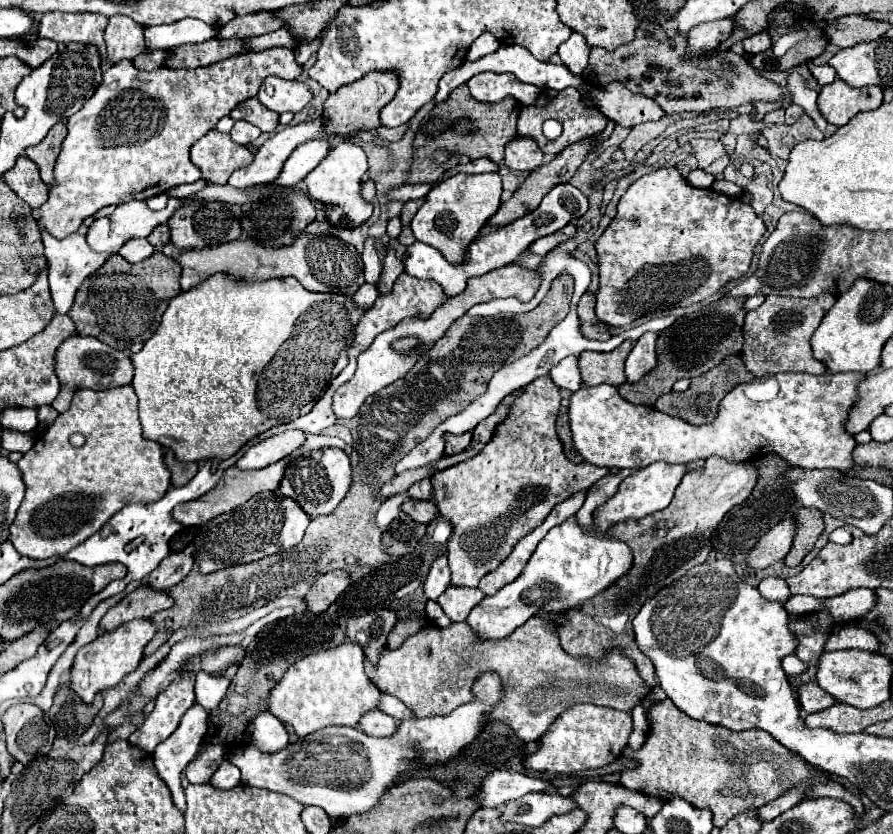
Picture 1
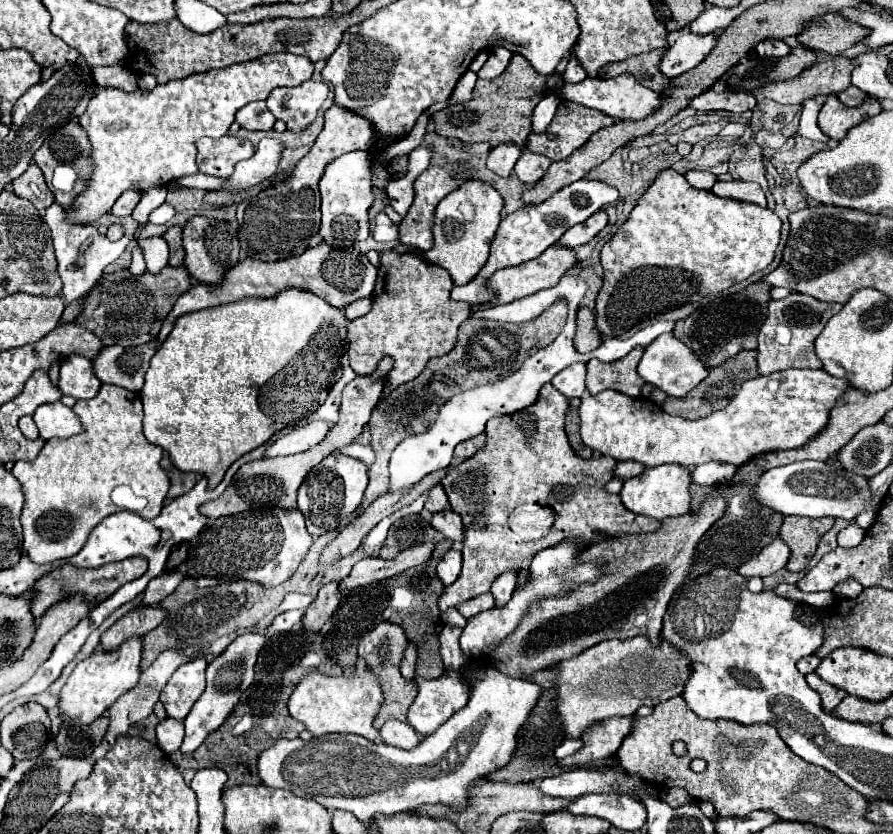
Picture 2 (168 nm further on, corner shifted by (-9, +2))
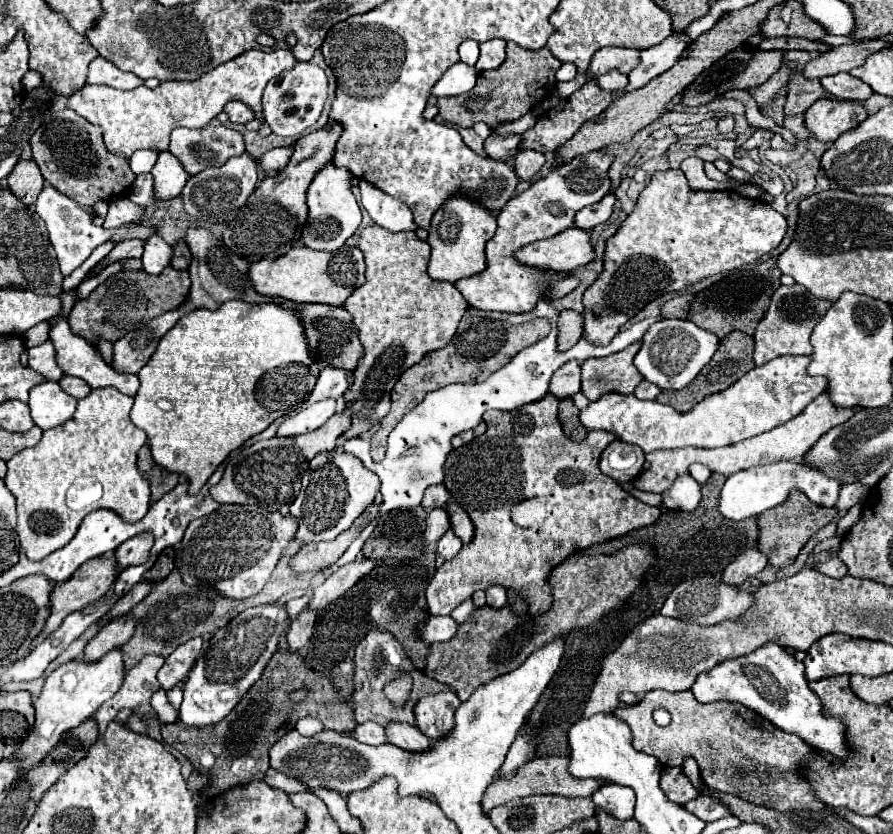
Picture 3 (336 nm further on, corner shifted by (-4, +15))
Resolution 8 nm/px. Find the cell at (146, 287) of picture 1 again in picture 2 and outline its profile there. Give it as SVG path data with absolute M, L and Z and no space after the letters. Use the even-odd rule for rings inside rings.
M165 266L159 274L143 272L139 276L129 270L103 274L93 290L85 296L77 322L93 332L105 346L141 346L157 338L163 320L171 312L175 300L191 288L191 276L185 266Z

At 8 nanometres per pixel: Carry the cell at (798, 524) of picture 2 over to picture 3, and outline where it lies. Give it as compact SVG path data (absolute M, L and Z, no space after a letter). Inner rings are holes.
M790 491L788 499L780 505L776 505L774 509L762 513L758 517L758 549L762 553L766 553L768 557L768 565L774 567L788 567L794 563L794 559L798 557L800 549L804 547L804 543L824 525L828 525L834 517L838 515L838 511L834 507L822 507L812 503L802 491Z

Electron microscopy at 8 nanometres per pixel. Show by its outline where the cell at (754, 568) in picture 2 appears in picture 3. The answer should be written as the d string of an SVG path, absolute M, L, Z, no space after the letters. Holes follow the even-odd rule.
M756 547L746 549L746 553L742 553L740 557L734 559L734 563L730 563L724 573L722 573L722 583L740 587L746 579L754 577L756 573L760 573L766 567L766 555L758 553Z

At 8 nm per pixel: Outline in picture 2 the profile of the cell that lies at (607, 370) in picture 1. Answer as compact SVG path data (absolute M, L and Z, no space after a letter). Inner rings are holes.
M635 346L621 362L599 362L593 358L587 362L587 390L599 394L603 390L617 390L627 396L637 398L643 386L643 378L637 374L637 364L643 356L643 348Z

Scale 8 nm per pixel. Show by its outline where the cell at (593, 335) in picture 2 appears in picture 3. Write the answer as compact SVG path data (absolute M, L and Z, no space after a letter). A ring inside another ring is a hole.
M562 311L558 317L558 349L568 351L582 337L582 315L576 311Z

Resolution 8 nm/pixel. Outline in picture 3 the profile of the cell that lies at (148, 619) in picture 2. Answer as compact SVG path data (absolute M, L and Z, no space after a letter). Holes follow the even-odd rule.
M128 615L124 617L118 617L110 623L106 623L98 635L86 645L84 649L84 657L82 661L86 663L92 663L92 661L98 661L100 657L104 657L108 651L116 649L116 647L122 647L134 633L134 627L136 627L136 621Z

